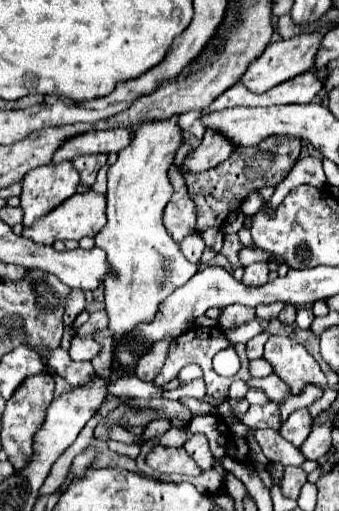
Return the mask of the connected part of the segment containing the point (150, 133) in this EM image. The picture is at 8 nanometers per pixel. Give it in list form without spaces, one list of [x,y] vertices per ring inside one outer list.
[[[171,117],[169,121],[143,123],[131,145],[119,151],[119,159],[107,171],[107,225],[95,235],[95,245],[107,253],[107,261],[111,265],[111,273],[103,281],[105,311],[109,317],[109,329],[113,331],[117,367],[127,377],[135,375],[141,349],[145,349],[145,345],[133,335],[137,327],[153,321],[159,313],[161,301],[197,273],[197,267],[185,259],[161,221],[163,209],[173,193],[167,169],[173,163],[173,155],[179,145],[181,129],[177,125],[177,117]]]

